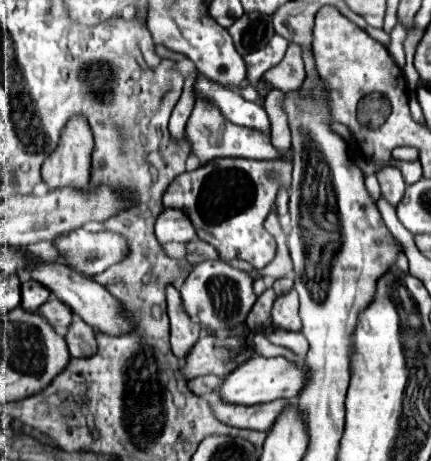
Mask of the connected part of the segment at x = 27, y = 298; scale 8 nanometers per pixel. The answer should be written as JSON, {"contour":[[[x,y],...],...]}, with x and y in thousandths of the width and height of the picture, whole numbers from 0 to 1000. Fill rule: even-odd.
{"contour":[[[79,607],[51,616],[51,668],[65,677],[84,677],[116,646],[116,629]]]}

